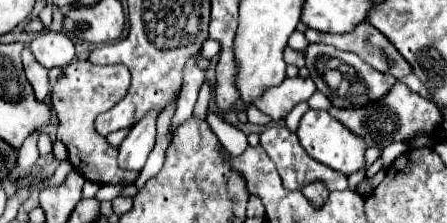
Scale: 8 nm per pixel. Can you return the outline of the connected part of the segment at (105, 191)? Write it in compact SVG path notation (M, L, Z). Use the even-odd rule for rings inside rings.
M100 186L100 190L96 192L96 200L104 202L104 200L114 200L118 196L118 190L122 190L122 186Z

